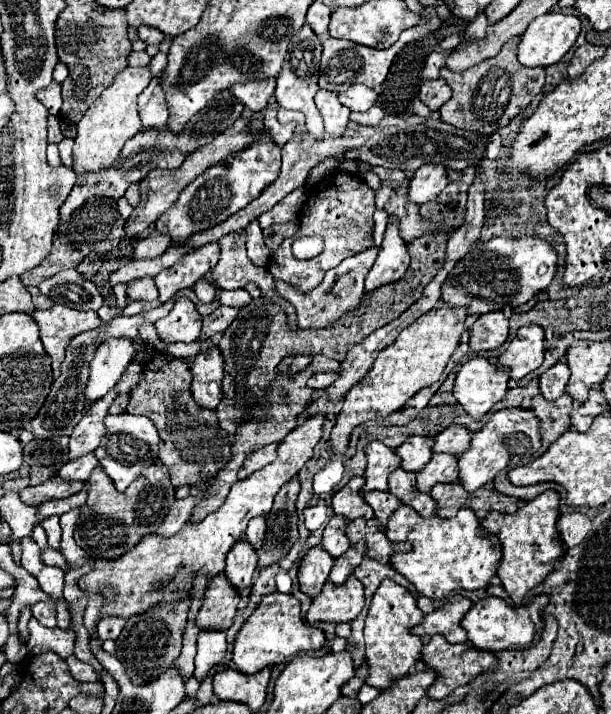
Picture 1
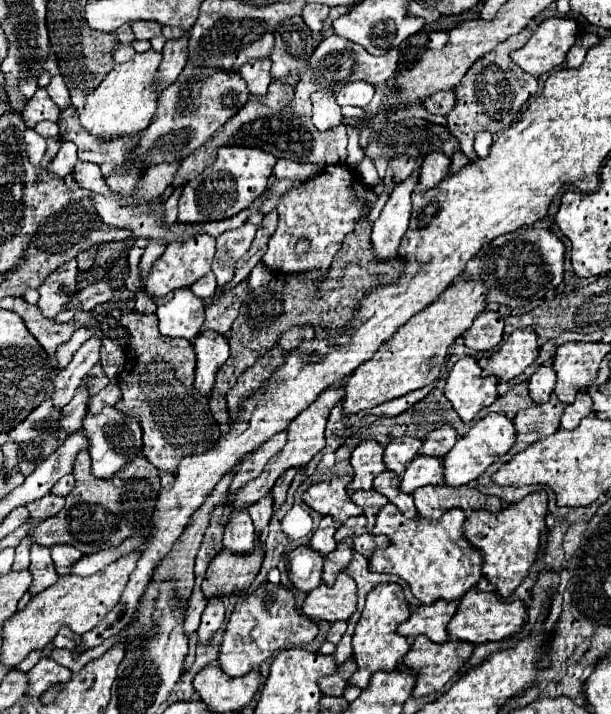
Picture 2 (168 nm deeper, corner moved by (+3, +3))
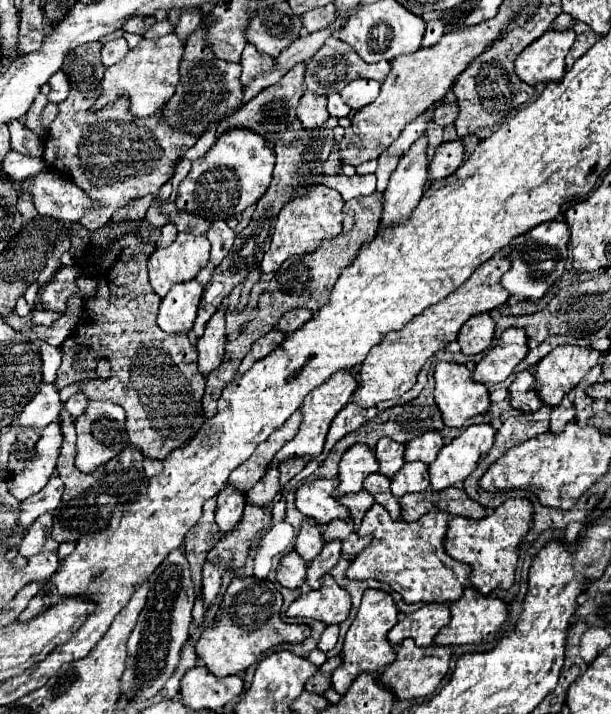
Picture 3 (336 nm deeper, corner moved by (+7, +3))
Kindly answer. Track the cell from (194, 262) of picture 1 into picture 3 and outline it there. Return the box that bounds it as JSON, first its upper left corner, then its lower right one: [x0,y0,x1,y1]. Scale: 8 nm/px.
[147,232,209,296]

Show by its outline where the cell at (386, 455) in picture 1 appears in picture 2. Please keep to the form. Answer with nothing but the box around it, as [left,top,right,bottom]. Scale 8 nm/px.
[351,440,385,490]

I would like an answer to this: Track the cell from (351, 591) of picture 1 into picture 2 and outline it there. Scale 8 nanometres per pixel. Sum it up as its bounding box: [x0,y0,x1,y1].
[303,572,357,620]

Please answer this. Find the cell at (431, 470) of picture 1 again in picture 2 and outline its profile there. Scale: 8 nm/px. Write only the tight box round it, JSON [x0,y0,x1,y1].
[401,456,443,494]

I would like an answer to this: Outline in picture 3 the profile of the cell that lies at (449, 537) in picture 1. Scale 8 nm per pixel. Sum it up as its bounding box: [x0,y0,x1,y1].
[347,504,469,604]

